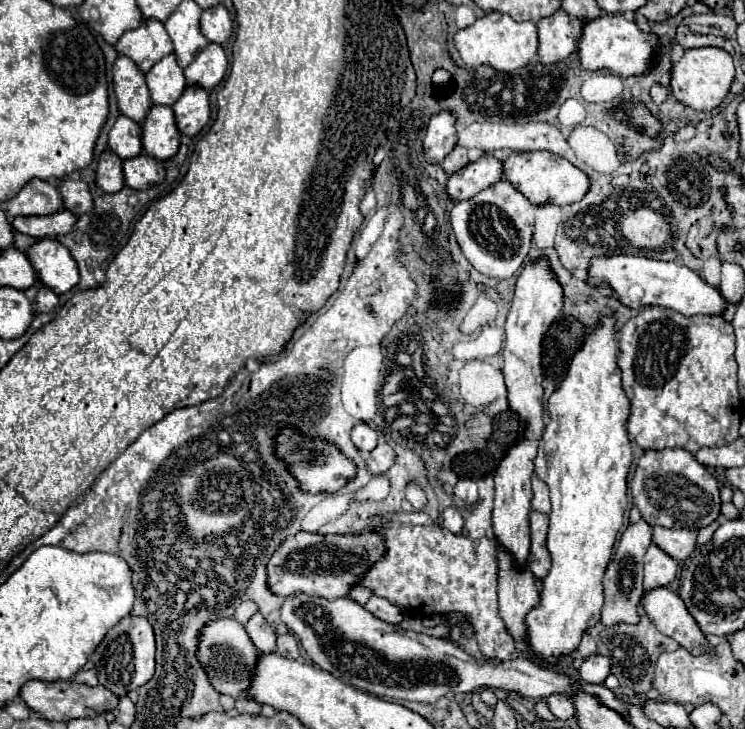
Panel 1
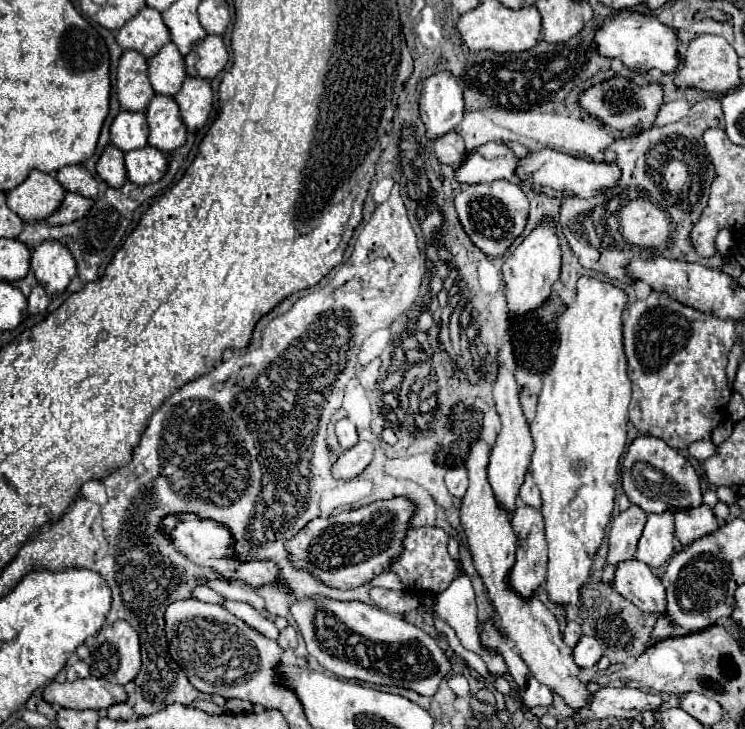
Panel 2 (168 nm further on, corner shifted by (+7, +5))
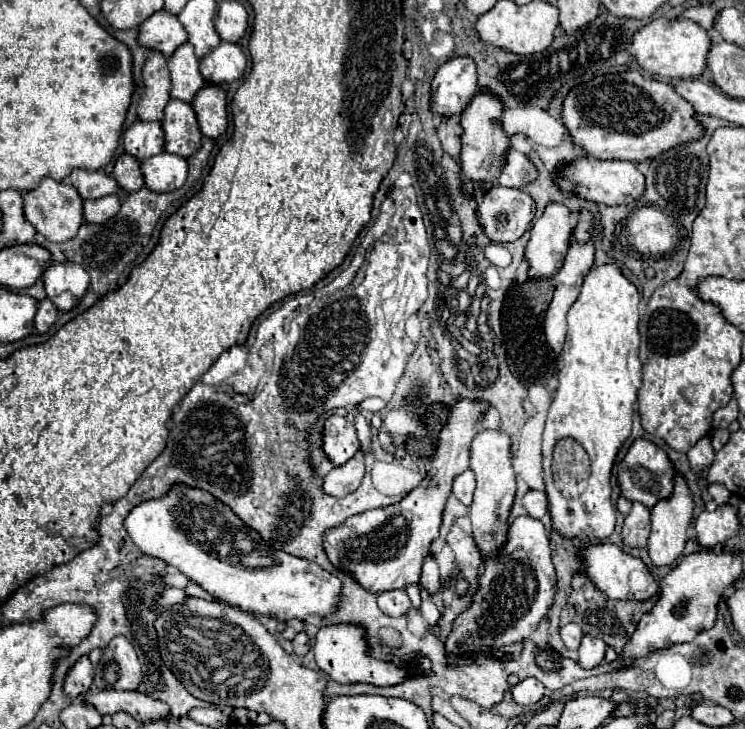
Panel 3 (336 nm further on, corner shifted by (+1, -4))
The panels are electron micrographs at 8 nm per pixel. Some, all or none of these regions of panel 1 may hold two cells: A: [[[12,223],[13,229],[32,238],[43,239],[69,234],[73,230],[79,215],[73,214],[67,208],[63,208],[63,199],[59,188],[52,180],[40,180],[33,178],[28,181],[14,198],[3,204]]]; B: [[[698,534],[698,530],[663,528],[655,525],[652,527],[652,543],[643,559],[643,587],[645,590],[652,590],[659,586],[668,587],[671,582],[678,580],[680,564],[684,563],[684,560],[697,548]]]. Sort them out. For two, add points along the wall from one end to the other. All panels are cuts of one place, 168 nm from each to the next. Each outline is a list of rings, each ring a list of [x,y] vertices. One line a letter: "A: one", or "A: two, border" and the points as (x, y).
A: two, border (63, 208), (46, 215), (15, 215), (10, 218)
B: two, border (652, 543), (655, 543), (665, 553), (668, 553), (679, 564)

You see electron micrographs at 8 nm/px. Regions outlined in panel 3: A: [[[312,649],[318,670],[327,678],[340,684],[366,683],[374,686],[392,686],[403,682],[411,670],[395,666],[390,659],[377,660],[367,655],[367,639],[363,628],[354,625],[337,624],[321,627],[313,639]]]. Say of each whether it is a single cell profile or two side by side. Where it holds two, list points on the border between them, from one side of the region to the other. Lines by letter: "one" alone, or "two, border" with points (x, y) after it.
A: one

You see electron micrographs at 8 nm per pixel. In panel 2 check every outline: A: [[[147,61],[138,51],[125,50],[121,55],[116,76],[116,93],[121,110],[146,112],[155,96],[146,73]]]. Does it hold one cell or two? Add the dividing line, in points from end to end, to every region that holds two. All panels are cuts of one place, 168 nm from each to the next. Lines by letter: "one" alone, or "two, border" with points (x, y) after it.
A: one

